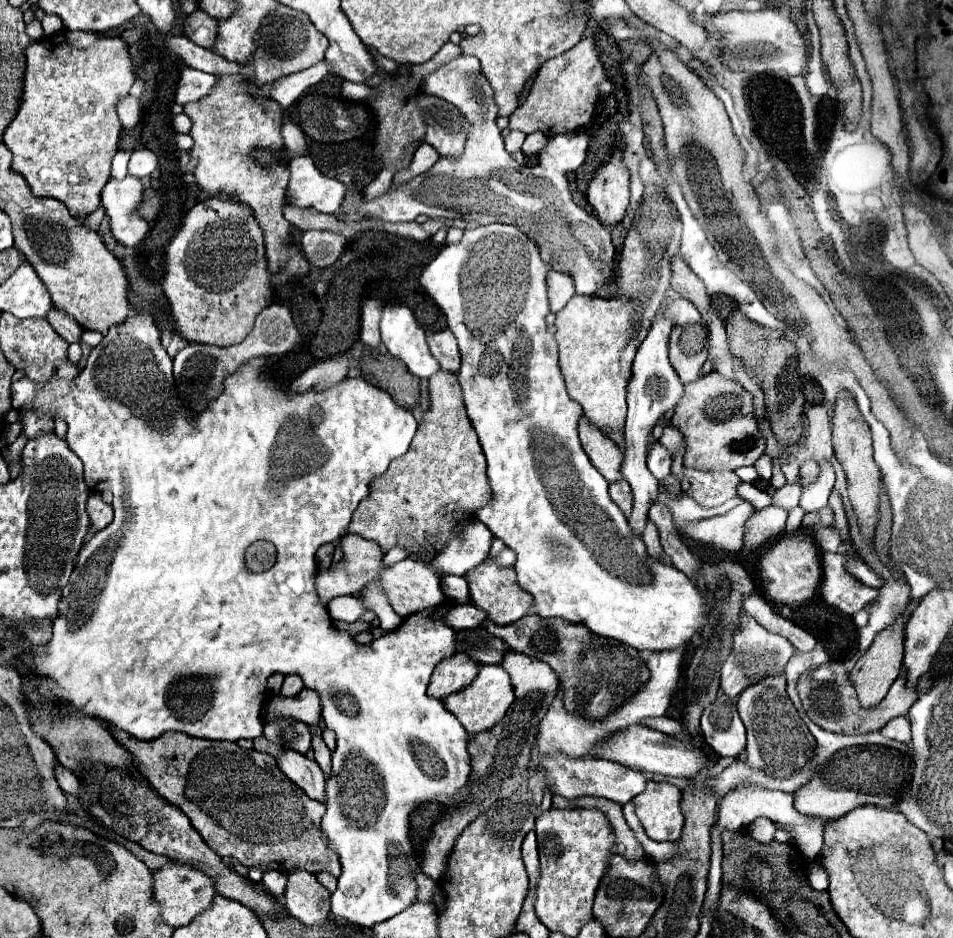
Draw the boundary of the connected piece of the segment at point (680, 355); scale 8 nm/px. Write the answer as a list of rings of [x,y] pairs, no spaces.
[[[671,332],[669,360],[683,384],[689,384],[701,376],[701,366],[705,358],[707,358],[707,352],[701,352],[701,356],[685,356],[685,352],[681,352],[681,336],[677,336],[677,332]]]

